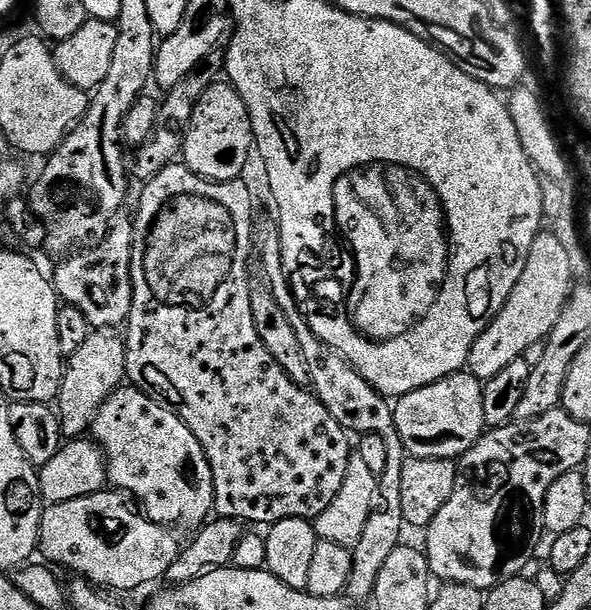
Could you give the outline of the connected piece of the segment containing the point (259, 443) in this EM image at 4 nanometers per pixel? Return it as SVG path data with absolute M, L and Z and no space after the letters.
M176 162L142 185L143 193L139 196L139 209L135 212L131 229L133 302L125 325L127 380L158 404L166 404L172 412L176 412L181 422L185 422L185 426L193 430L193 438L201 442L201 450L213 474L216 517L238 520L248 525L251 523L251 526L270 526L285 518L301 518L313 522L325 510L325 506L329 506L329 502L337 498L337 490L341 490L341 482L345 482L345 470L349 470L349 458L353 454L353 440L348 431L329 414L314 391L293 382L293 378L289 378L289 374L285 374L285 370L277 366L277 358L273 358L273 354L265 350L265 342L261 342L261 334L257 334L257 326L253 326L253 306L249 302L251 276L247 272L247 263L250 260L252 263L253 260L253 220L251 224L251 192L245 181L243 178L206 180L190 172L186 164Z

